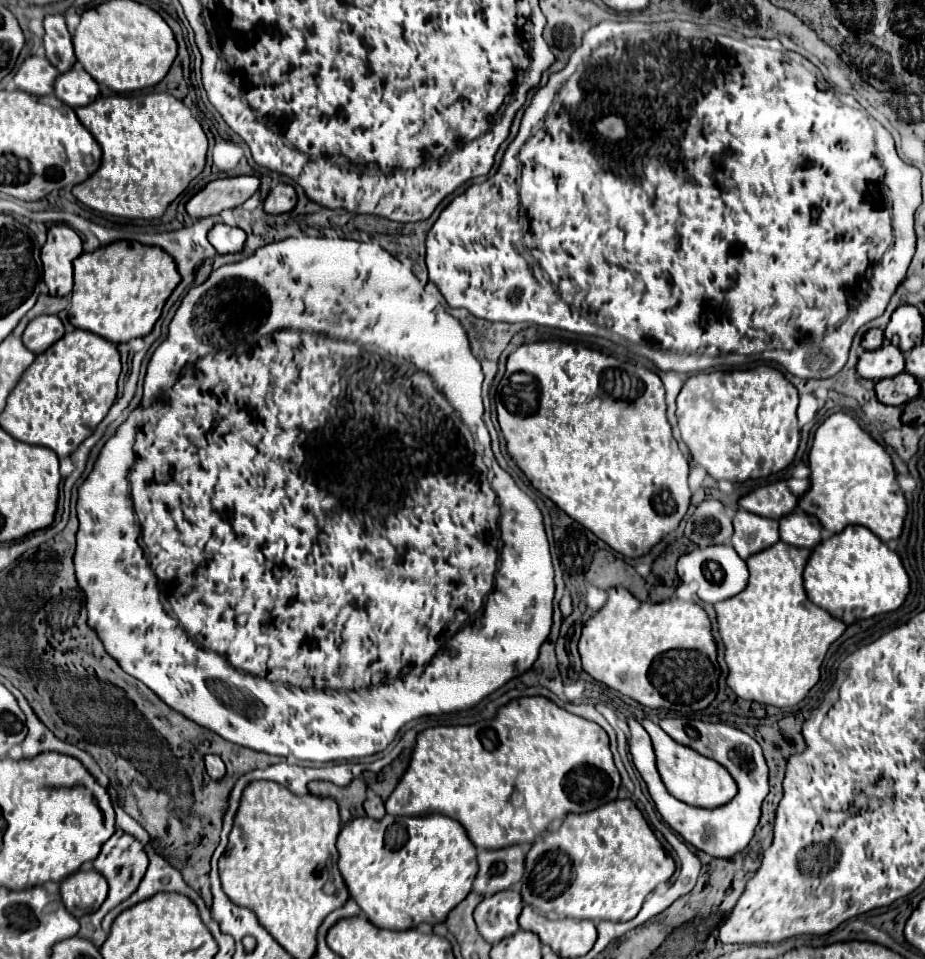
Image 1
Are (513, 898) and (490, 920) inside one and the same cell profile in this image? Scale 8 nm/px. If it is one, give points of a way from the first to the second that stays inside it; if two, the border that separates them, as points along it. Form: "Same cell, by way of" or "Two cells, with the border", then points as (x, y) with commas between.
Same cell, by way of (496, 898)

